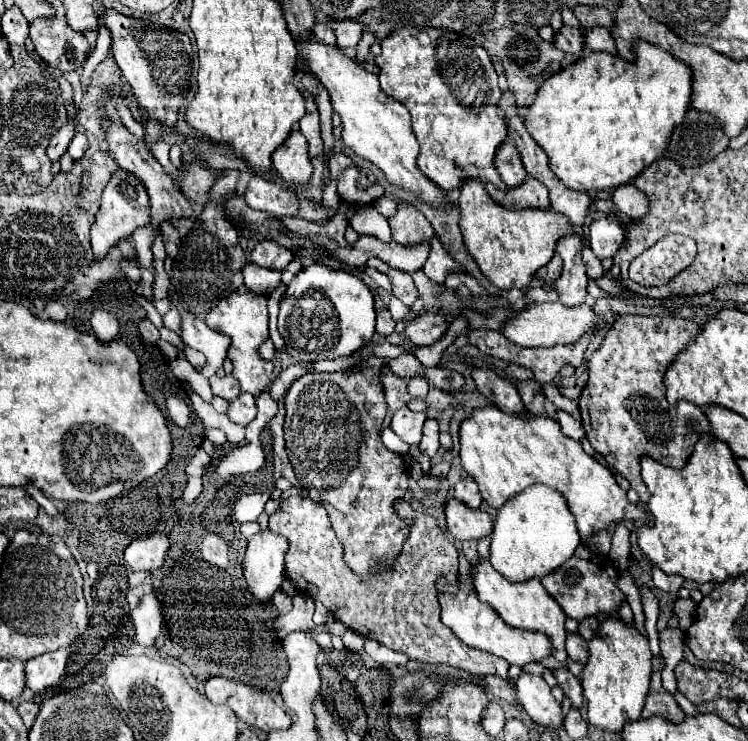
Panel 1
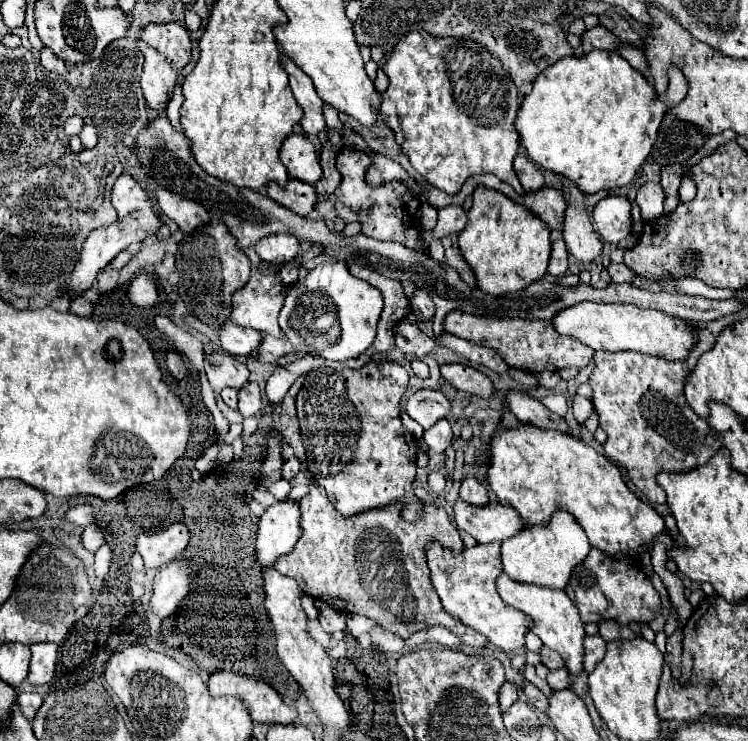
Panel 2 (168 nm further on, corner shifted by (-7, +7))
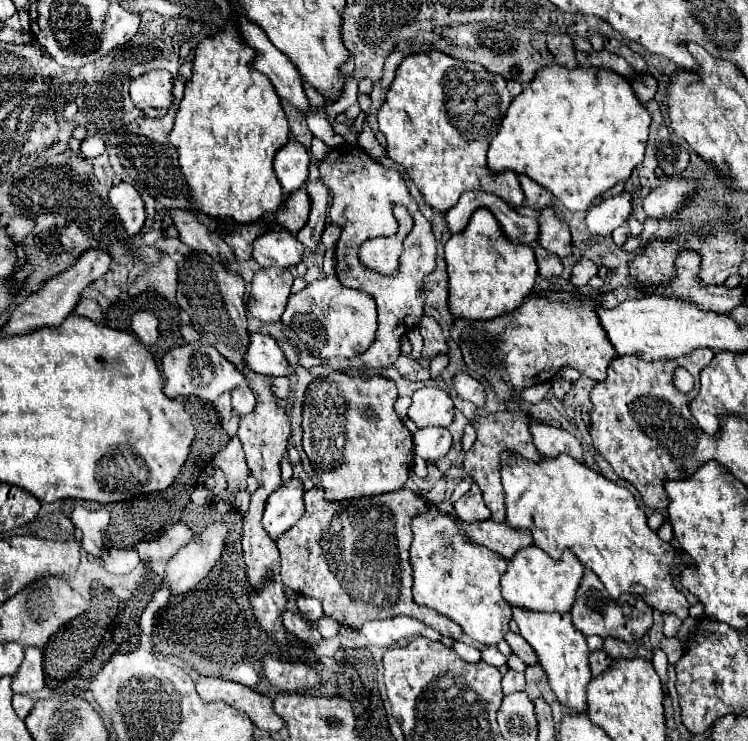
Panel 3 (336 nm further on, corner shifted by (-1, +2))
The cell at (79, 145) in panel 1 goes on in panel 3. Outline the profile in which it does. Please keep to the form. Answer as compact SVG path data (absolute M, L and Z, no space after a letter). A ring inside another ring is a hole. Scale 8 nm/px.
M88 134L82 142L82 152L84 152L86 158L96 158L96 156L104 154L104 142L98 136Z

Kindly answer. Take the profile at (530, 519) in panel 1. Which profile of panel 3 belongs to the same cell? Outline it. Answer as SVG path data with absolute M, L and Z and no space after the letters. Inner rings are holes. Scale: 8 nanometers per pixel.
M530 546L520 550L510 562L508 572L502 576L502 596L510 606L530 608L538 612L570 612L576 600L576 588L580 586L584 566L572 552L564 552L560 562L554 562L544 550Z

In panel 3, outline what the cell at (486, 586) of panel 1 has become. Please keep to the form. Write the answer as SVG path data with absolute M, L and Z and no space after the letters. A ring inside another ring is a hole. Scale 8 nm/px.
M512 608L514 620L518 622L520 636L532 646L532 650L538 654L538 664L544 668L548 686L556 694L558 702L570 708L572 712L586 712L586 686L592 680L592 672L588 666L590 650L586 646L584 634L576 632L570 614L558 614L558 612L530 612L524 608Z

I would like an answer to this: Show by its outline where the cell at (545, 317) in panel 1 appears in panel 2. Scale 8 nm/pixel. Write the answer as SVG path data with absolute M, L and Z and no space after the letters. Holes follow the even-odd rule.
M582 301L578 305L572 305L568 309L558 311L552 317L554 331L560 331L560 335L574 337L582 341L584 345L592 349L604 349L604 351L640 351L650 355L662 355L666 359L684 359L696 341L694 329L688 325L688 321L670 317L656 309L640 309L636 305L606 305L606 303L590 303Z

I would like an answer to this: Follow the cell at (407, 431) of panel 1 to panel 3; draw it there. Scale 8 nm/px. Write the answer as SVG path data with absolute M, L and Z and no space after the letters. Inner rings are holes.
M426 386L412 394L408 418L418 428L450 426L452 416L454 416L454 404L452 404L452 398L444 390L436 386Z

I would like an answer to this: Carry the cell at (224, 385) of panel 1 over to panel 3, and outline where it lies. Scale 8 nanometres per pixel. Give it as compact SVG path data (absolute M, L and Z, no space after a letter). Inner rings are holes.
M190 342L166 352L162 358L162 372L166 396L198 396L202 400L214 402L222 392L246 384L246 378L232 362L228 362L216 348L202 346L200 342Z

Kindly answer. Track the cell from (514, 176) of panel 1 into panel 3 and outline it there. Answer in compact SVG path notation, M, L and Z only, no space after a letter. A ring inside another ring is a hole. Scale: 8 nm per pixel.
M518 176L520 186L526 194L526 206L534 208L534 210L542 210L546 206L552 206L552 194L546 192L546 188L540 188L540 184L536 184L534 180L528 180L528 176Z

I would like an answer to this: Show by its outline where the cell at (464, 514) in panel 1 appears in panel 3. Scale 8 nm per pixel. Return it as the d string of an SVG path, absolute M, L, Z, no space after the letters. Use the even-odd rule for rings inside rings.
M492 520L472 522L472 524L462 522L460 528L468 534L472 542L486 546L488 550L496 552L504 560L510 560L520 548L534 544L530 532L510 528L508 524L496 524Z

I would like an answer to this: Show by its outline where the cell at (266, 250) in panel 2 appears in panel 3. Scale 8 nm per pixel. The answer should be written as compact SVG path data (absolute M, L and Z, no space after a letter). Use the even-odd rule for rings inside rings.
M268 230L264 236L258 236L254 240L254 260L262 268L270 266L280 266L280 268L290 268L302 262L304 246L298 242L298 238L284 230Z

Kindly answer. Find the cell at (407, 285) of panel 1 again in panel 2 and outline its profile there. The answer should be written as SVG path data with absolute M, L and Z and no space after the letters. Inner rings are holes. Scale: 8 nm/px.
M418 289L412 297L410 297L410 307L418 313L418 321L426 321L426 319L432 319L434 315L434 303L432 303L432 297Z

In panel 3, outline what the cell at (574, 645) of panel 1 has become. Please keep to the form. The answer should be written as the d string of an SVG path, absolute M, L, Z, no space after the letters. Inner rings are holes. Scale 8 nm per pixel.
M598 650L598 652L592 652L590 654L590 670L592 670L592 676L600 676L602 672L606 672L612 664L612 658L608 662L608 656L604 650Z

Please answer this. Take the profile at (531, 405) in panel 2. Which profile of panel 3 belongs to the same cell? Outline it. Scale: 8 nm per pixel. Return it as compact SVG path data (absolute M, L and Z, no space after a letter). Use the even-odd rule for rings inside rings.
M536 420L530 424L530 432L534 436L534 444L538 448L538 452L544 458L556 458L560 454L568 454L574 460L584 464L584 456L582 456L582 446L580 442L566 430L562 428L554 428L550 424L536 424Z

